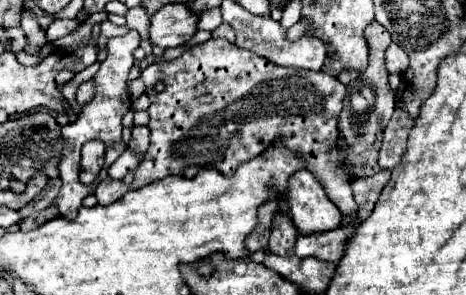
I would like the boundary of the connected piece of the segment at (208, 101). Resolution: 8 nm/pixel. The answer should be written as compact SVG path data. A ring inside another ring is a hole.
M211 38L203 44L193 44L193 48L187 48L175 60L169 60L169 62L161 60L147 66L141 72L141 80L145 84L145 94L151 98L151 106L147 110L151 118L149 120L151 144L145 154L145 160L135 170L135 180L131 186L125 186L123 182L111 182L109 178L105 178L101 186L97 186L95 196L101 206L113 204L129 188L137 190L145 184L151 184L171 174L193 178L203 168L217 168L225 176L231 176L239 164L259 156L273 140L277 138L287 140L297 136L297 140L291 140L293 150L305 156L309 170L317 174L317 180L321 182L329 200L335 202L335 206L341 210L343 216L349 216L349 218L357 216L359 206L353 200L351 180L341 168L341 160L339 160L337 118L343 108L345 86L337 78L325 72L277 66L259 54L253 54L249 50L243 50L231 44L225 38Z

